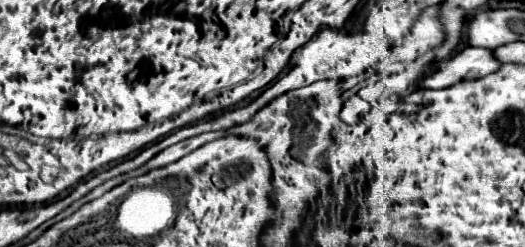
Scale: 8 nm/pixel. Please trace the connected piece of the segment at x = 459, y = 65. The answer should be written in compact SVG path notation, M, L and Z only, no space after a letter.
M464 48L462 52L440 62L438 68L420 80L420 88L448 88L462 80L476 80L490 72L496 72L498 60L494 62L492 50L486 48Z

